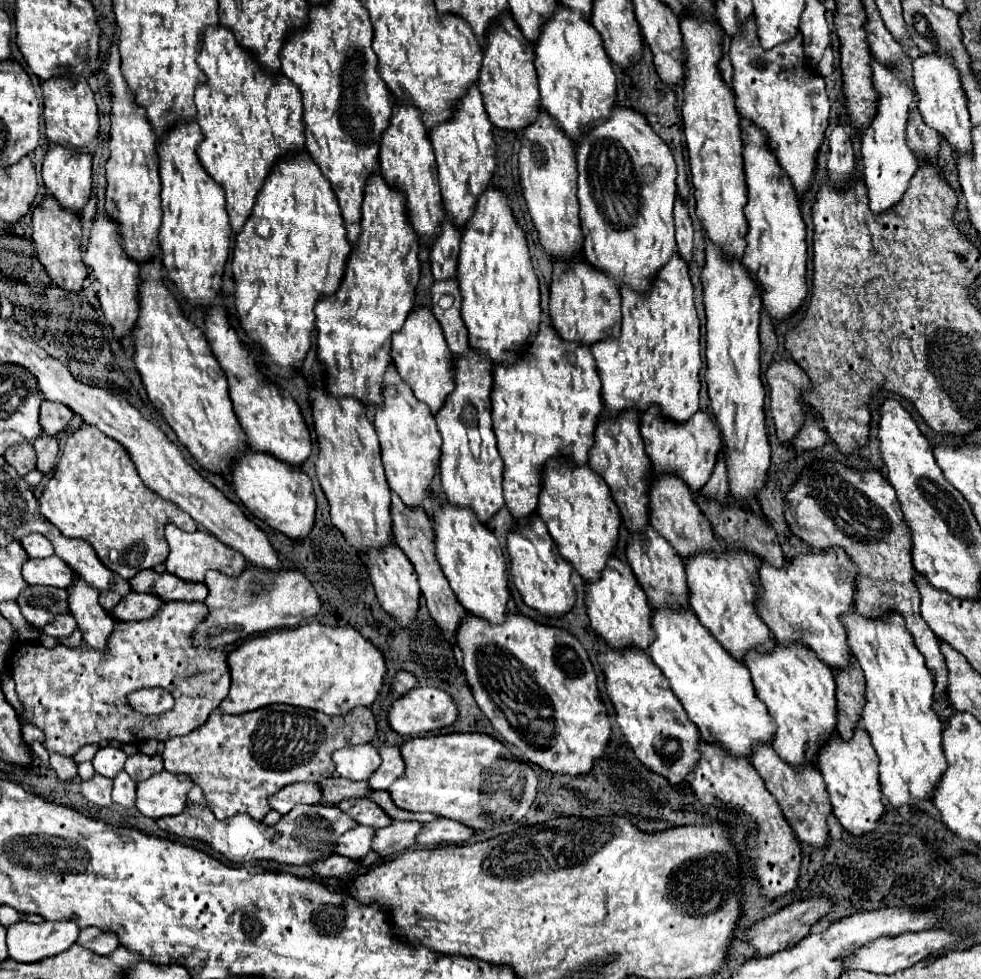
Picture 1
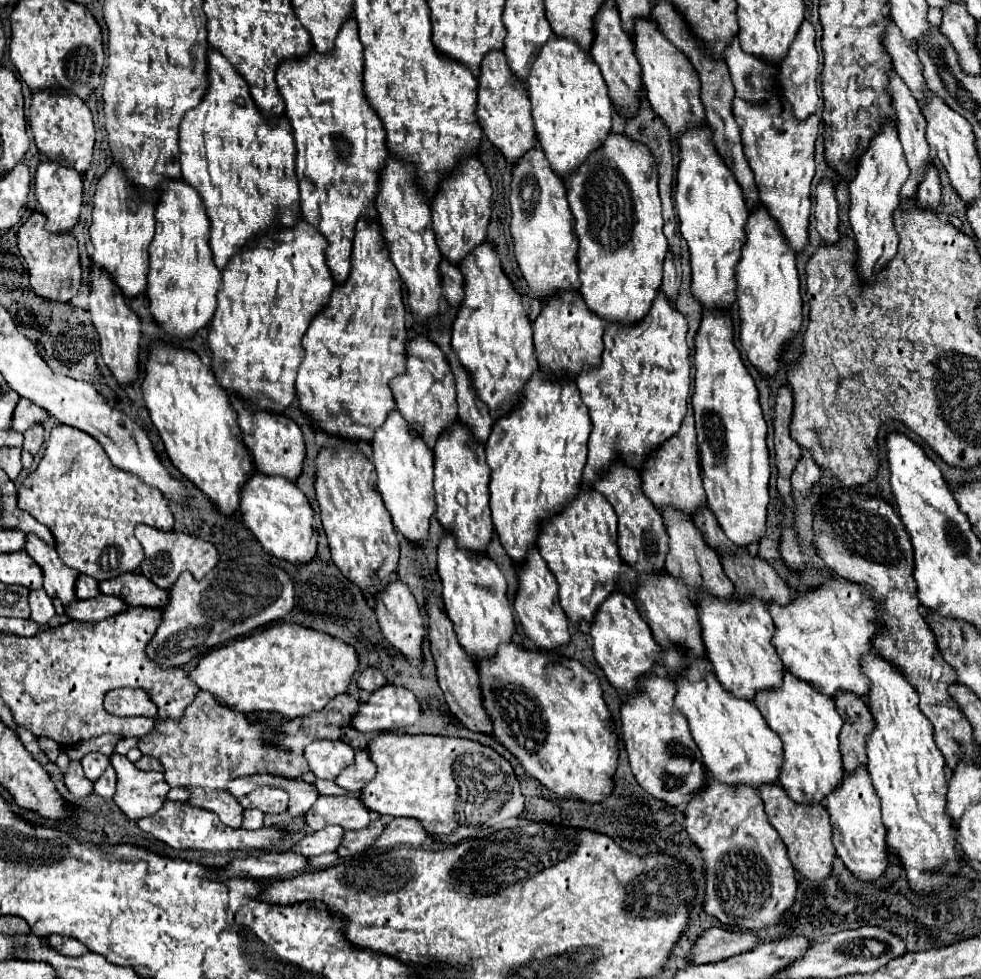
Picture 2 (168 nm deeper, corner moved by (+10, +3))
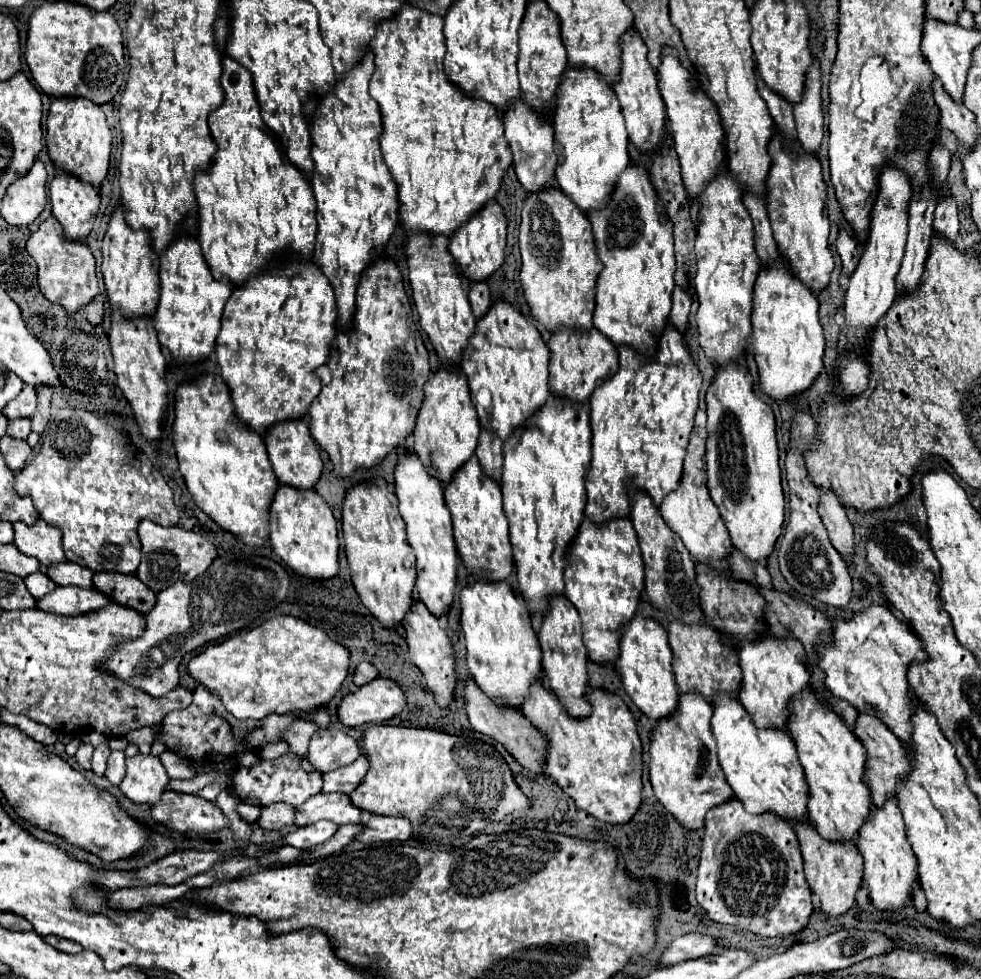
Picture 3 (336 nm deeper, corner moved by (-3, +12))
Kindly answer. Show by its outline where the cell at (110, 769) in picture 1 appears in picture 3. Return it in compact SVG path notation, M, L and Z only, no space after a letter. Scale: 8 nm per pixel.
M101 744L101 746L95 748L93 758L91 758L91 770L93 770L97 776L103 776L105 764L107 764L107 756L109 756L109 754L111 754L111 750L109 750L105 744Z

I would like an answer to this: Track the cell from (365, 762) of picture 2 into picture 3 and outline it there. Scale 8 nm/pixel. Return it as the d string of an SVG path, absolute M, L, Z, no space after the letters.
M361 756L359 760L355 760L349 766L343 766L335 772L327 772L323 774L323 788L321 792L341 792L341 794L351 794L359 782L363 780L363 776L367 774L367 758Z

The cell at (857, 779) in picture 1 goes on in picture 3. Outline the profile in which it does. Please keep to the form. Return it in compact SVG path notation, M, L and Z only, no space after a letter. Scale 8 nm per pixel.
M887 798L883 808L873 808L869 822L861 828L857 848L865 860L863 880L869 888L871 902L881 912L899 912L911 902L913 884L917 880L917 856L907 842L905 824L897 800Z

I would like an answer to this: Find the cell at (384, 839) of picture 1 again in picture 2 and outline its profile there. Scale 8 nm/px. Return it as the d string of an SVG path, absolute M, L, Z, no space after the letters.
M380 819L370 821L370 825L366 829L346 831L346 837L342 841L342 849L338 849L340 857L352 857L352 855L364 853L382 835L382 831L384 831L384 823Z

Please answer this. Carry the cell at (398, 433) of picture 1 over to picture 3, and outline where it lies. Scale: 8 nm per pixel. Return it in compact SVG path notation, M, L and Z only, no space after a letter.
M407 452L399 458L395 486L399 512L407 524L407 540L417 554L417 598L433 616L445 616L453 606L453 592L457 582L457 548L453 540L451 514L443 500L443 484L423 468L415 452Z

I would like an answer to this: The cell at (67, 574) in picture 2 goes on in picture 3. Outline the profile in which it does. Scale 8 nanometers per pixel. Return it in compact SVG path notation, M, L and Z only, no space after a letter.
M37 520L27 526L25 522L15 522L15 540L13 544L27 556L35 556L41 566L51 566L57 562L65 562L61 532L55 526L49 526L45 520Z

